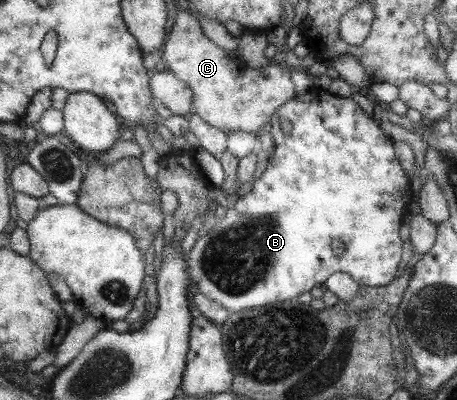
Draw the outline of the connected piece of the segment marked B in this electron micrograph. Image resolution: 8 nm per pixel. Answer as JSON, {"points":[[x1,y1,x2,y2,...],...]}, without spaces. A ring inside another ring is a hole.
{"points":[[314,87,303,95,296,95,292,100,278,107,272,119,269,120,269,124,269,132,275,148,273,156,268,159,266,169,261,175,256,176,255,180,252,180,245,190,239,193,235,205,225,209,224,218,216,220,214,226,205,235,198,237,191,250,185,255,188,280,191,280,191,284,196,286,197,290,211,302,216,302,218,306,222,306,229,312,239,312,243,308,257,308,257,306,271,304,271,302,283,302,283,300,289,300,289,298,303,294,303,292,309,292,313,286,323,284,325,279,333,273,348,274,358,285,368,287,383,287,387,283,391,283,391,278,395,276,395,268,397,268,399,258,401,258,399,224,401,224,403,214,407,214,405,212,407,204,412,202,405,172,401,170,401,166,399,166,399,162,393,154,391,140,379,130,379,126,369,116,365,116,365,112,353,100,332,96,327,92,321,94,321,90],[281,118,291,124,291,131,288,135,281,131,279,125],[333,240,343,244,344,251,339,255,335,255,331,251]]}

